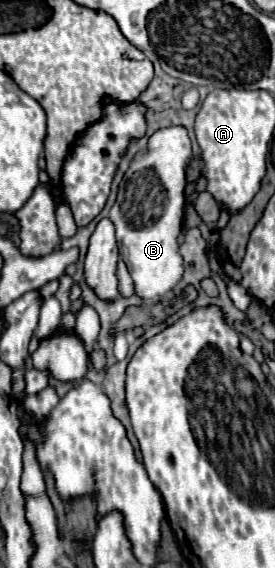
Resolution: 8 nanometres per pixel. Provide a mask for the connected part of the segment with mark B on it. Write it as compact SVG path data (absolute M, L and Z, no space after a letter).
M170 126L154 132L148 140L148 150L140 152L124 174L116 204L108 214L116 228L120 258L134 280L136 296L144 302L160 302L184 274L184 260L178 252L176 238L184 218L184 186L190 152L192 144L186 128Z

